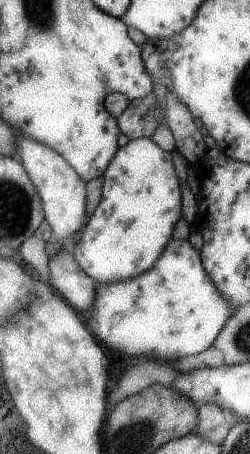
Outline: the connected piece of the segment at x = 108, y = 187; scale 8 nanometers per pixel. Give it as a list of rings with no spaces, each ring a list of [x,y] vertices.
[[[143,137],[120,147],[104,171],[99,205],[72,250],[79,267],[98,284],[133,279],[153,268],[165,252],[181,219],[181,181],[173,160],[153,138]]]

